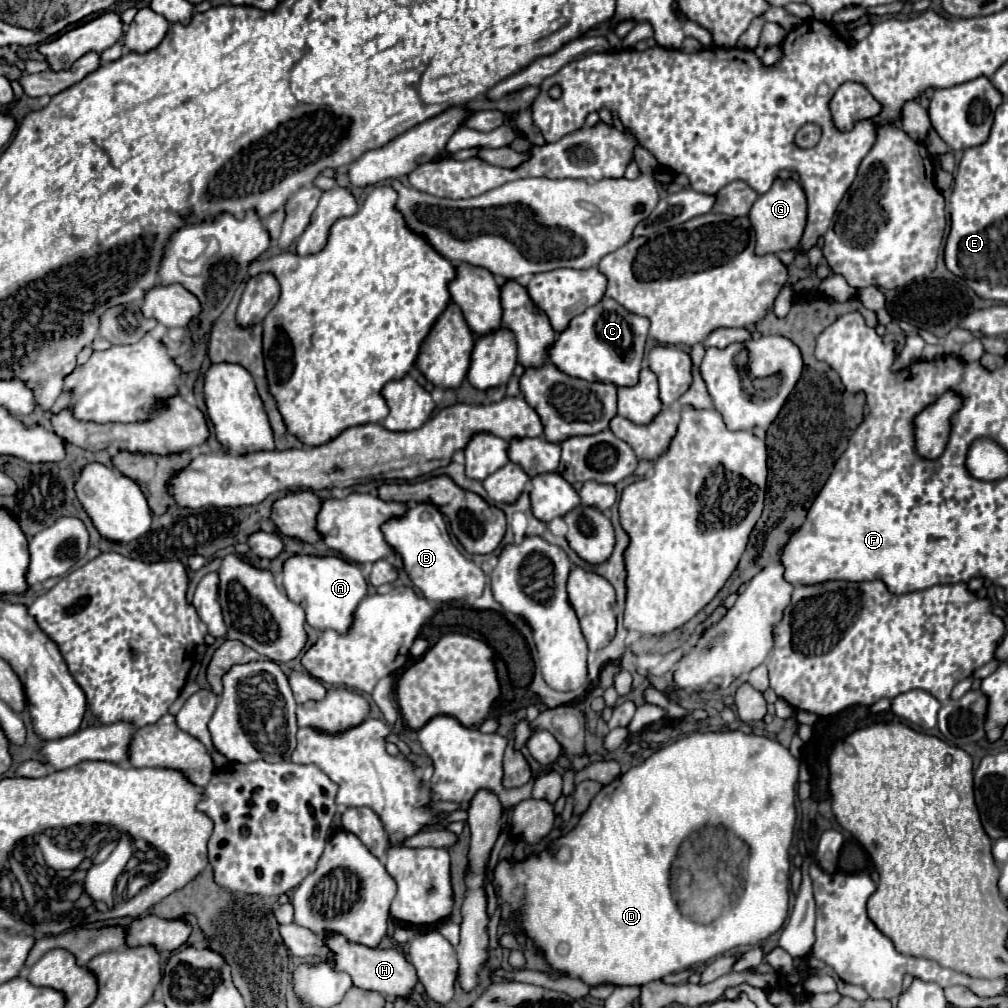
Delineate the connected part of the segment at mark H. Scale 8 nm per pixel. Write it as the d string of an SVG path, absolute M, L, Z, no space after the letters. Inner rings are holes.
M328 936L328 944L334 950L334 964L338 970L344 970L350 974L354 986L362 990L374 990L382 996L392 996L392 998L406 998L410 1000L418 976L414 966L404 958L404 954L396 950L384 950L384 948L366 948L362 944L350 944L348 940L342 940L342 936Z

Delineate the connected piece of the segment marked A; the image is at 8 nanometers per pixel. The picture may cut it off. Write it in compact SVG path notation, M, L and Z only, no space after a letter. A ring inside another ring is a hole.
M292 556L284 562L284 588L292 602L306 610L306 622L316 630L334 630L346 634L354 622L354 612L368 594L366 578L354 562L336 556Z

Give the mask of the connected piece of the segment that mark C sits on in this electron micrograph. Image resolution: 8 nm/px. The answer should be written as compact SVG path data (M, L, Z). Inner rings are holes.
M602 298L594 308L576 316L566 332L558 334L558 340L548 350L550 362L572 378L586 382L610 382L614 386L634 386L638 384L638 374L642 370L644 342L650 322L642 316L626 312L616 300Z

